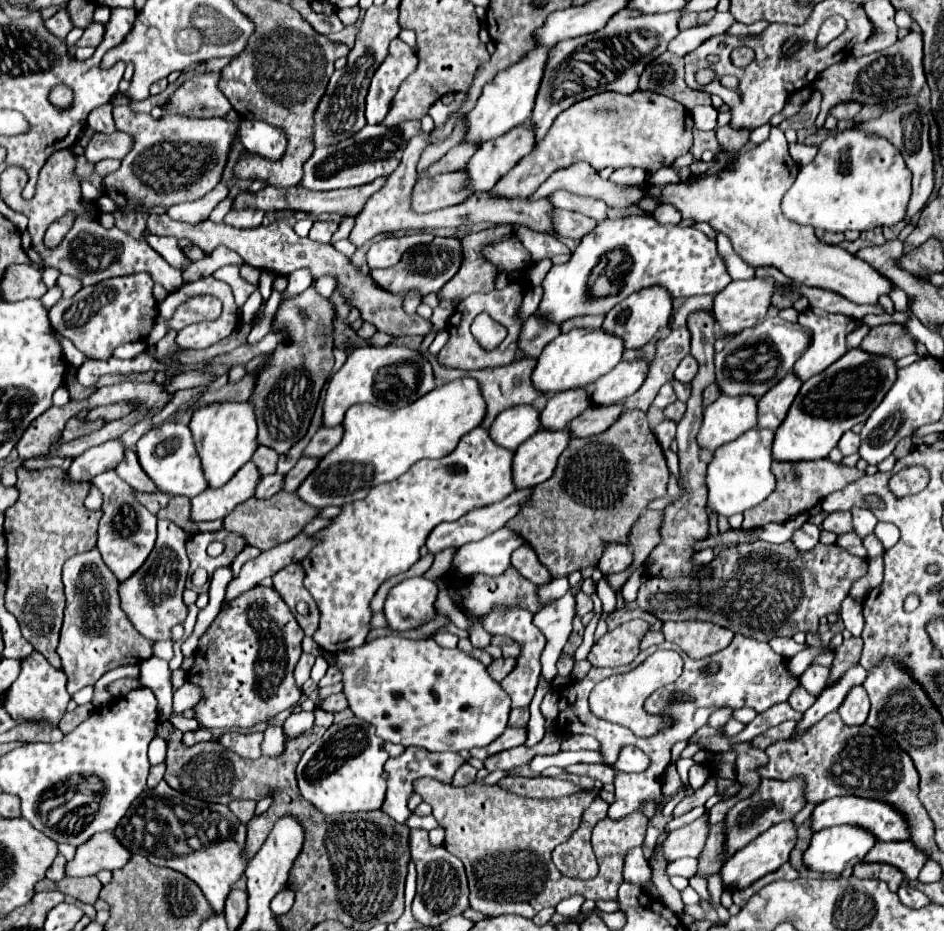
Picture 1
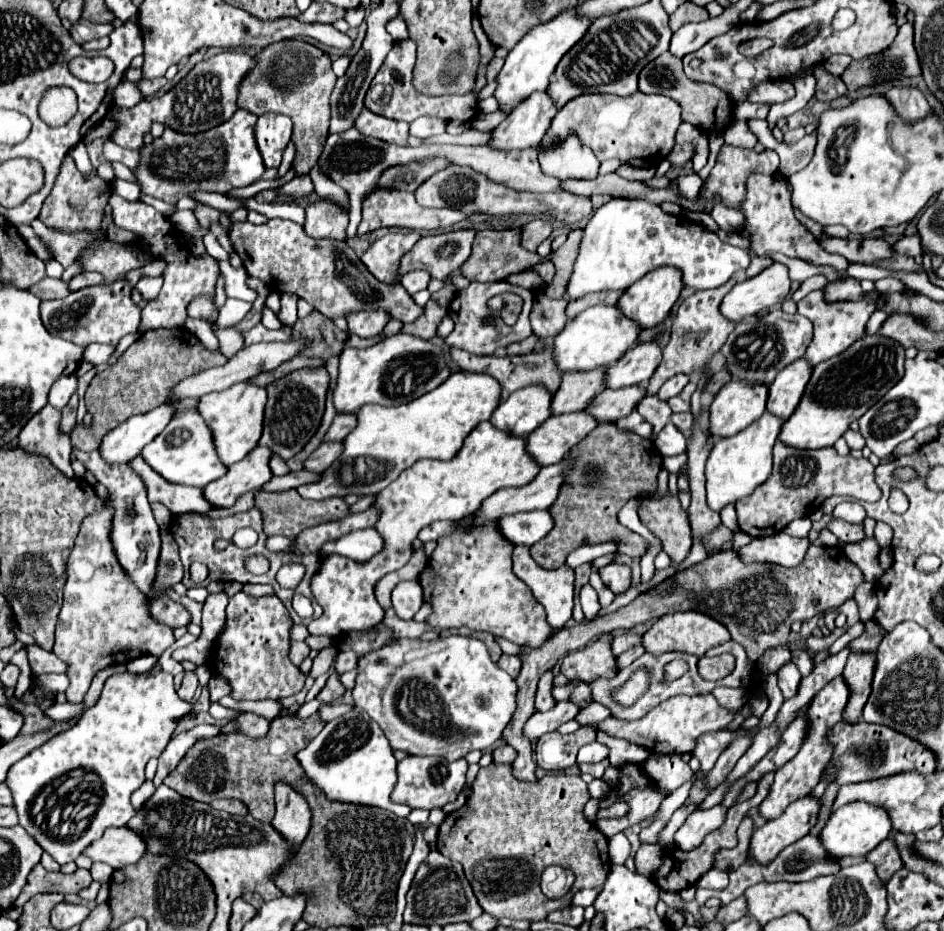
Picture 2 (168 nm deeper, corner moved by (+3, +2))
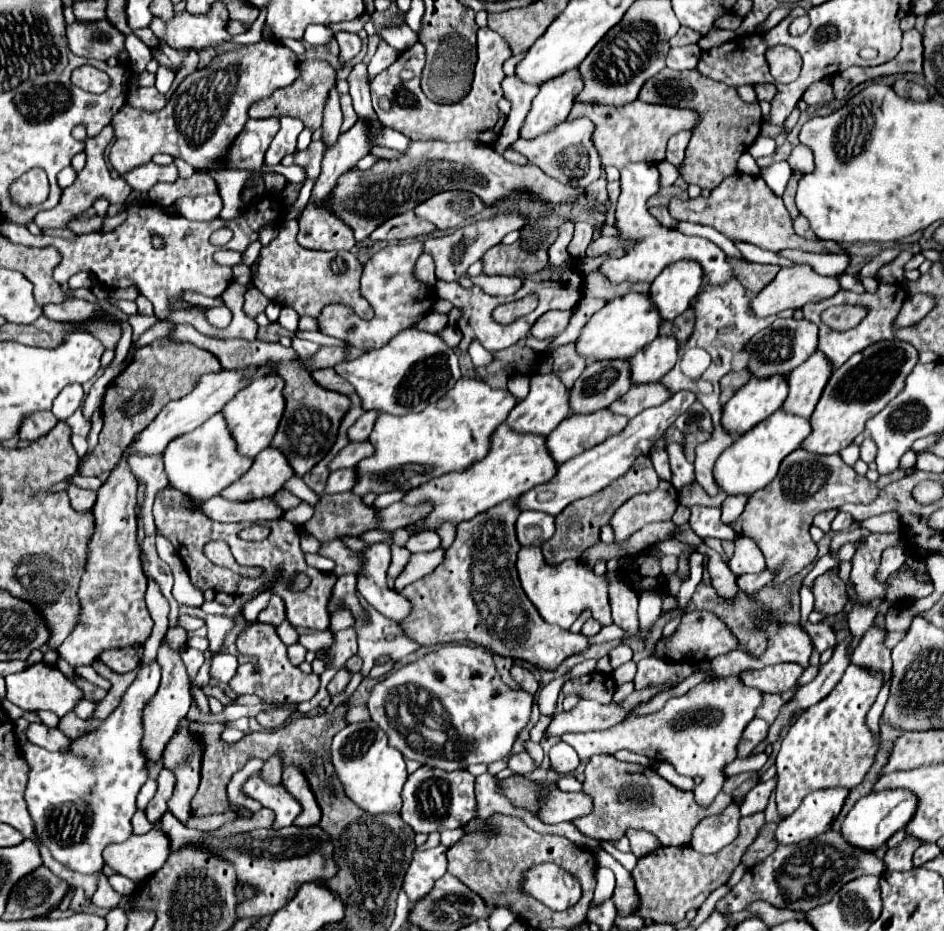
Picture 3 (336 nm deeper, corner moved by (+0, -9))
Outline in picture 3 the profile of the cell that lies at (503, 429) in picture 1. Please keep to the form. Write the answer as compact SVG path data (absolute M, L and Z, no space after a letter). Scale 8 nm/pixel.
M534 375L530 381L530 393L526 399L522 399L520 403L516 403L516 407L510 411L508 419L504 421L508 427L512 427L512 431L520 431L520 433L534 433L534 435L548 435L552 433L558 423L562 419L566 419L570 415L570 407L568 407L568 391L562 385L562 381L554 375Z

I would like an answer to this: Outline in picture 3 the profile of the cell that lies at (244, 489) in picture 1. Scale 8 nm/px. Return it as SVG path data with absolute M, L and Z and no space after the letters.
M264 449L260 455L256 455L252 467L246 471L246 475L226 487L220 497L228 501L252 501L262 497L272 497L276 491L282 489L282 485L294 475L292 467L288 465L286 457L278 449Z

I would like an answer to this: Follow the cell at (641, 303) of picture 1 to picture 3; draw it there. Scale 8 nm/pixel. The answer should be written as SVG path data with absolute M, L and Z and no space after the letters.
M694 261L672 263L654 279L650 285L650 299L662 321L672 321L690 307L702 279L702 269Z

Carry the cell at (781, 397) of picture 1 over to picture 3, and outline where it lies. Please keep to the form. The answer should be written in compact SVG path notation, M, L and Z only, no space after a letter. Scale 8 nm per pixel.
M816 351L806 363L796 367L788 375L786 381L788 381L790 393L782 405L782 411L810 419L830 373L832 373L832 367L828 359L820 351Z

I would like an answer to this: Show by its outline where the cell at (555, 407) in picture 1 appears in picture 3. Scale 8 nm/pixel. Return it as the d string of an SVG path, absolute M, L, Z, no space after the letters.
M628 361L590 363L570 389L570 409L576 415L606 409L630 389Z

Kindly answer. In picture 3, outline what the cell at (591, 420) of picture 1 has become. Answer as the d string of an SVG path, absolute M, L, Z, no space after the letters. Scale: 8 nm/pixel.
M646 383L638 387L630 387L628 395L622 395L616 403L612 403L612 413L624 415L628 419L640 415L644 409L662 405L670 397L668 389L664 389L662 383Z

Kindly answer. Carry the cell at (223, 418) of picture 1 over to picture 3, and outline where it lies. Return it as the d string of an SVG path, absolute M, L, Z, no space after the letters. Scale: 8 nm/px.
M268 375L264 379L256 379L244 391L238 391L234 395L234 399L228 401L224 405L224 409L220 411L228 423L228 431L230 431L232 439L236 439L240 455L254 459L260 451L270 447L270 441L276 433L276 427L278 427L278 423L282 419L282 411L284 411L282 389L284 389L284 379L280 375Z

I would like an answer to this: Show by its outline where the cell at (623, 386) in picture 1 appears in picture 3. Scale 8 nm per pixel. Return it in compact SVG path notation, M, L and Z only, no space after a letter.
M656 337L644 351L638 351L632 363L632 385L658 383L678 361L678 343L674 337Z

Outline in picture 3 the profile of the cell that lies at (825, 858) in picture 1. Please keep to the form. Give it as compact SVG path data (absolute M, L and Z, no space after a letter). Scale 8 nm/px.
M894 789L894 791L880 791L874 795L862 797L846 815L842 823L842 835L846 843L852 843L852 847L860 847L864 851L878 851L880 847L886 845L886 841L900 829L906 827L906 823L912 819L916 811L916 797L910 791L904 789Z

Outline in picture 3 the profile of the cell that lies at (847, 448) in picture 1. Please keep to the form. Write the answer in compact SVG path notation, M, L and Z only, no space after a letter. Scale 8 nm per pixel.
M866 437L864 443L860 445L860 459L864 463L870 463L870 461L874 461L874 457L876 457L876 443L870 437Z

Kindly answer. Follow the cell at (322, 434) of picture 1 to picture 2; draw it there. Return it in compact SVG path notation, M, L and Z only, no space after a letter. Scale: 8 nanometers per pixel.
M337 414L325 440L345 440L345 436L357 426L357 414Z

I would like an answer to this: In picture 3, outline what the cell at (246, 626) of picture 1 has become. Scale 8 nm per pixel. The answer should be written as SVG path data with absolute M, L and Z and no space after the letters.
M260 621L248 623L240 631L240 635L236 639L236 647L238 647L238 653L244 655L248 661L238 667L234 679L230 679L230 683L228 683L230 689L234 689L234 693L256 695L268 707L272 707L276 703L302 703L316 695L316 691L320 687L320 677L316 673L306 675L298 667L292 667L288 655L286 655L286 645L278 637L274 625L266 625Z

